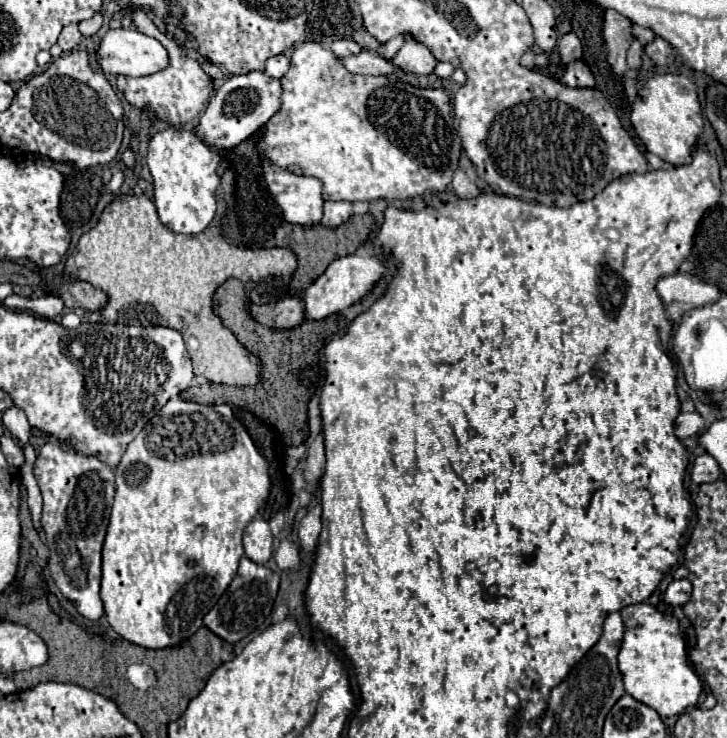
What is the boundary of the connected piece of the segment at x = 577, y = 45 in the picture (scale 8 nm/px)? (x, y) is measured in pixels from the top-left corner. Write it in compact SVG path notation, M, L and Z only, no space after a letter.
M566 33L562 35L560 43L558 43L558 51L560 51L560 59L562 63L568 63L572 59L582 57L582 43L578 39L576 33Z

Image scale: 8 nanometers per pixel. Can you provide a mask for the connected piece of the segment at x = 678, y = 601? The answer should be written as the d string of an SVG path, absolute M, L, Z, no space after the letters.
M680 579L680 581L672 581L668 585L668 589L664 591L664 603L668 605L684 605L690 599L692 593L692 585L688 579Z

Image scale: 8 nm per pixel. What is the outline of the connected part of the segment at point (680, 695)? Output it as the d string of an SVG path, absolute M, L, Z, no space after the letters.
M648 603L628 605L620 615L624 619L624 639L618 653L618 669L626 693L652 707L660 717L682 715L688 707L696 705L702 693L702 681L688 661L686 641L680 635L678 621L662 615Z

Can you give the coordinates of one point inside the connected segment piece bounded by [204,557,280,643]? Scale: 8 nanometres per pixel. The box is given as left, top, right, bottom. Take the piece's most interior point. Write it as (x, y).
(246, 604)

